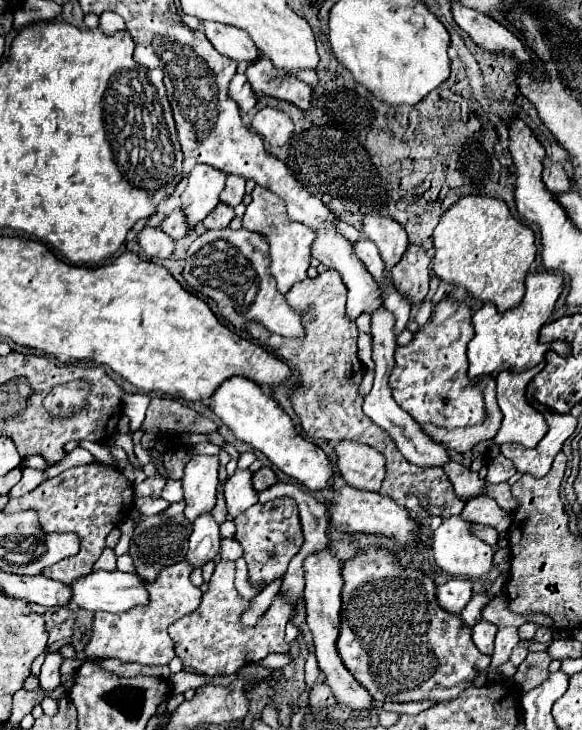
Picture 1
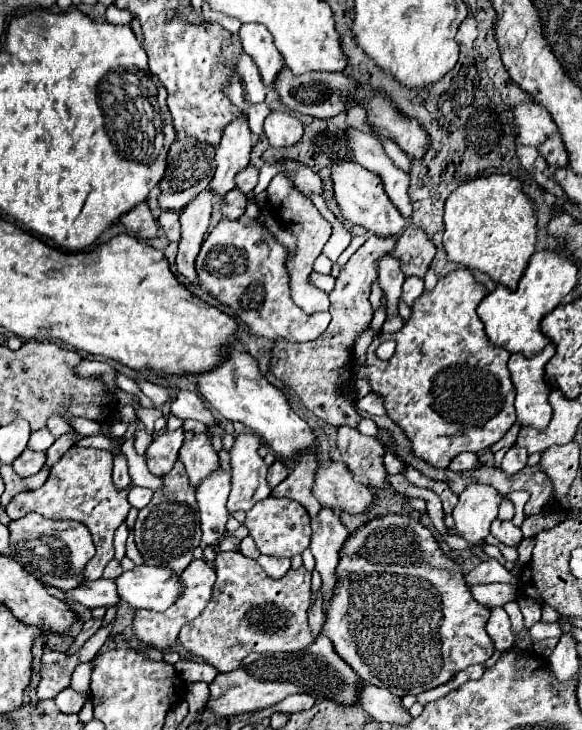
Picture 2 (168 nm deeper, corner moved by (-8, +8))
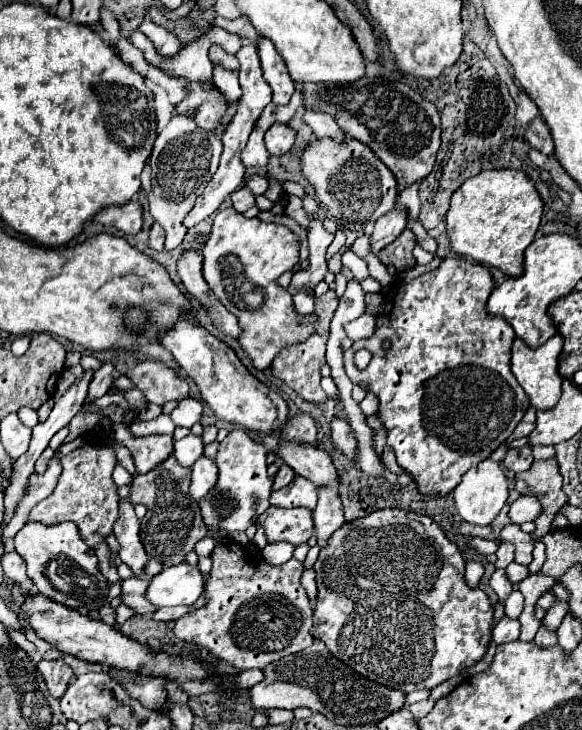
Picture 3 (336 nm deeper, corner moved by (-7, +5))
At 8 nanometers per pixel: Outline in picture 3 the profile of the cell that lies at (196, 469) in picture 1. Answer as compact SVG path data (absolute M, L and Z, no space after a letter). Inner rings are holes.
M188 434L186 438L174 442L174 456L180 466L190 468L200 456L204 456L202 452L204 452L204 442L200 440L200 436Z

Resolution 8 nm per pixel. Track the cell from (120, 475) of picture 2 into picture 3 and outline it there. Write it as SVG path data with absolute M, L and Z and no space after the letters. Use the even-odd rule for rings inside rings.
M130 486L118 488L120 492L120 516L114 522L114 536L120 542L120 560L130 566L136 576L142 576L144 566L148 564L148 554L140 542L140 520L134 514L132 504L128 502Z

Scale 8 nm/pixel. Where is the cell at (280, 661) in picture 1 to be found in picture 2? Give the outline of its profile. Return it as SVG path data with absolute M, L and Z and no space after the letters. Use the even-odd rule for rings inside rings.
M317 595L315 605L309 609L309 627L311 627L313 639L317 639L323 625L325 625L325 611L323 611L323 603L319 603L319 595Z

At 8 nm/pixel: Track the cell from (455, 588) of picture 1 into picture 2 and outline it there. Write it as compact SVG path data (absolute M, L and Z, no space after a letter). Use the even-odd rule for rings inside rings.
M489 559L471 569L469 573L465 573L465 583L467 587L485 583L517 583L517 577L509 573L497 559Z

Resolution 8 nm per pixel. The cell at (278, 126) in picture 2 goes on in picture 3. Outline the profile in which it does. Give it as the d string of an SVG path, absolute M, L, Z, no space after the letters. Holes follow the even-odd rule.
M272 124L264 136L264 144L270 156L282 156L292 148L294 138L296 132L288 124Z

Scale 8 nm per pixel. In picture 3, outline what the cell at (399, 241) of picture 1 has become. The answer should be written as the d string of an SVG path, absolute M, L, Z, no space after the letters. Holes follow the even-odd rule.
M332 138L312 140L300 156L304 178L314 186L320 206L330 218L346 230L366 230L368 222L374 224L382 214L390 212L396 202L396 178L382 164L382 160L362 142L346 140L336 142Z

